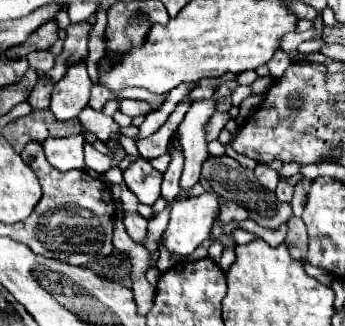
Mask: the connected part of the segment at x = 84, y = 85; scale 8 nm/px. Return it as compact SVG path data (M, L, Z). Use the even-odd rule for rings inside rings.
M75 64L67 70L65 78L53 84L51 92L51 110L57 120L77 118L79 112L89 102L91 80L87 76L85 64Z

